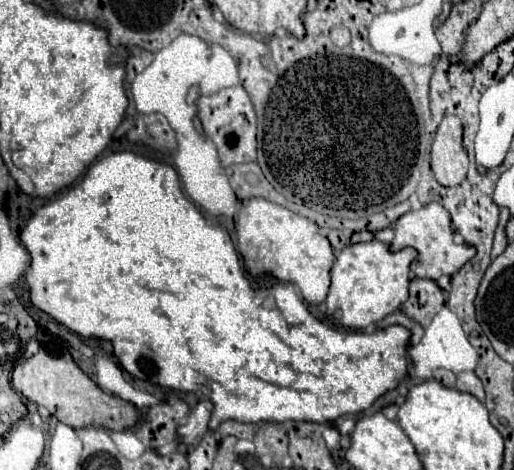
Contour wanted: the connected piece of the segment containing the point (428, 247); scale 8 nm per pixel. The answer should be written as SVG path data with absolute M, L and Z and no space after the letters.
M427 203L421 209L413 209L405 215L401 215L395 223L393 223L393 241L389 243L389 251L399 251L405 247L413 247L417 249L417 259L413 261L411 269L417 277L423 279L439 279L441 275L453 275L457 273L473 255L475 255L475 247L469 245L457 245L453 241L453 227L451 227L451 217L449 211L439 205L439 203Z

